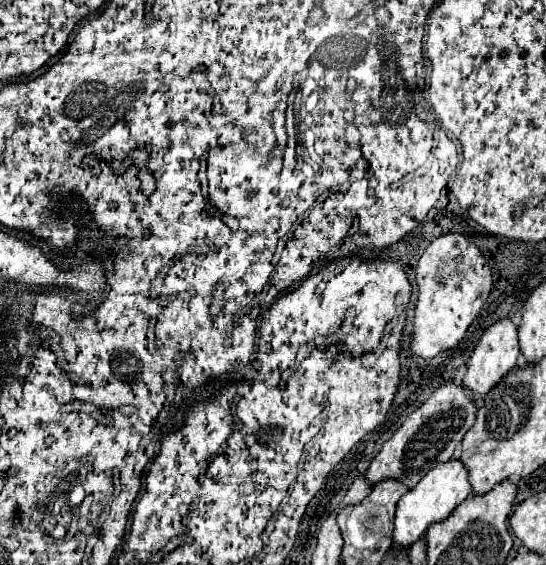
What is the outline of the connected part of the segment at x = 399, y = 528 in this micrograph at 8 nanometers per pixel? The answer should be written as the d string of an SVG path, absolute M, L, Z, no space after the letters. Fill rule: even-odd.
M450 458L446 462L438 462L432 470L426 472L426 476L412 488L408 490L396 506L396 518L394 518L394 548L402 548L402 546L410 546L414 544L418 538L422 538L422 534L426 532L426 528L434 522L444 520L462 500L466 500L466 496L472 492L472 486L468 482L468 470L462 464L462 460Z

